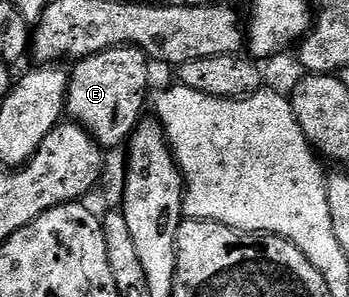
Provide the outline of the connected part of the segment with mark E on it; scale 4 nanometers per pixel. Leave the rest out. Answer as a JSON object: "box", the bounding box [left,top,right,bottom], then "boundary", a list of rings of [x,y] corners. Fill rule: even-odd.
{"box":[68,46,150,149],"boundary":[[[127,46],[76,60],[69,71],[68,118],[85,128],[103,149],[126,144],[145,113],[149,67],[150,60],[142,49]]]}

